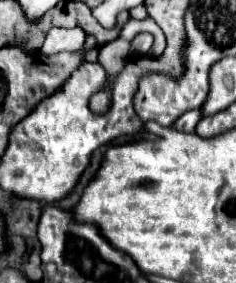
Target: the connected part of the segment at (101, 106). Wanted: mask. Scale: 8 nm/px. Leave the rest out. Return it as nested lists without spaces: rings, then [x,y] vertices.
[[[102,91],[102,93],[94,95],[94,97],[92,97],[92,101],[90,101],[90,109],[94,109],[96,113],[98,113],[98,111],[100,111],[100,113],[104,113],[108,105],[110,105],[110,97],[108,97],[108,93],[106,93],[106,91]]]

